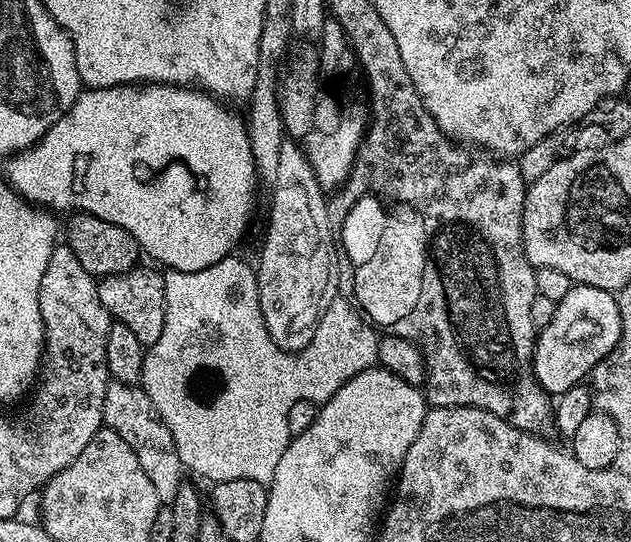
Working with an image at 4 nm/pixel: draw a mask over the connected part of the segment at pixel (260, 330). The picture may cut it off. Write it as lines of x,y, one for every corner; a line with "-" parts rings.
234,254
225,256
220,262
208,266
204,270
196,270
195,272
170,270
163,275
162,281
166,295
164,330
160,333
160,338
156,338
156,342
146,348
140,387
148,394
148,398
152,398
152,406
156,406
160,418
172,430
172,438
176,442
176,454
180,454
183,469
190,471
191,468
196,475
203,476
204,479
210,480
209,482
248,478
252,482
269,485
276,474
276,466
280,466
280,458
284,458
284,450
290,445
292,439
288,430
288,410
292,410
295,400
308,400
315,406
321,406
332,398
332,394
336,394
336,390
340,390
340,386
344,386
344,382
356,378
356,374
360,374
364,370
375,367
378,364
380,336
349,299
337,298
328,306
324,316
320,318
315,337
305,349
297,354
281,349
272,340
272,336
265,326
264,316
261,314
260,298
257,297
255,269
251,265
246,265
244,261
237,260
236,257
237,255

